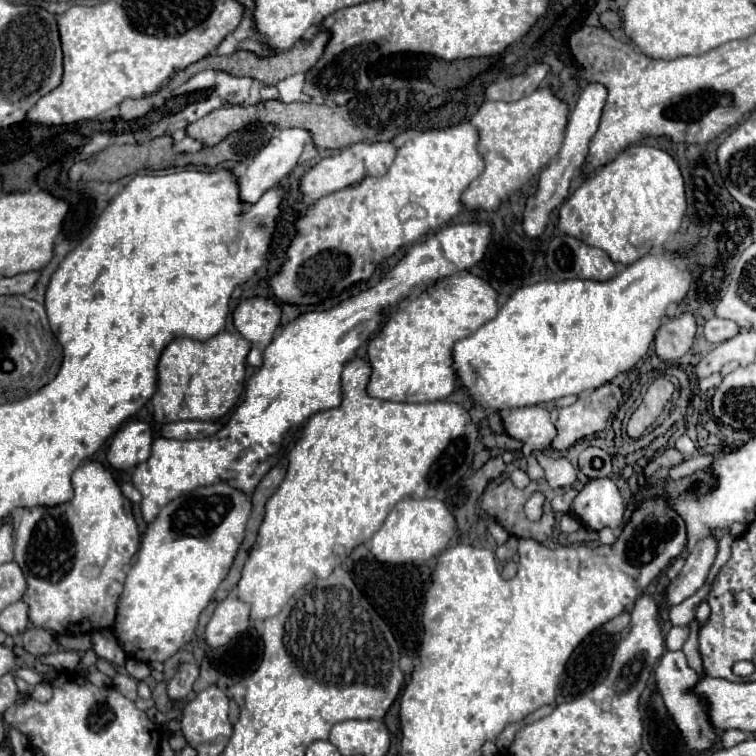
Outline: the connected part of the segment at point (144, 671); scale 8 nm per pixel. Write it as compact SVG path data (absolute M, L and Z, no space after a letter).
M129 660L129 674L131 674L135 680L145 680L145 678L149 676L149 666L143 664L143 662Z

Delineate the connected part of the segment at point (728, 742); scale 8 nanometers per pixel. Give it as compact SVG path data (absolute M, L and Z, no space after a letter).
M727 730L721 740L723 740L723 746L725 746L725 748L731 748L731 746L735 746L735 744L739 744L739 742L745 742L747 738L749 738L747 732L741 732L741 730Z

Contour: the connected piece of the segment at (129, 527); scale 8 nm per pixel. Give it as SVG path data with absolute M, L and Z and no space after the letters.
M83 462L71 476L75 496L61 506L25 508L21 510L19 526L15 530L15 562L27 578L27 592L23 602L29 606L29 620L33 626L53 634L73 632L85 620L93 618L95 628L109 628L115 620L117 600L123 592L131 558L139 548L139 532L131 514L131 502L123 496L111 472L99 462Z

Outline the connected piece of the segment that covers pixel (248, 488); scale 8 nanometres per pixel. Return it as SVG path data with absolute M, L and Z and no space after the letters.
M487 224L447 225L429 234L425 242L413 244L405 258L371 290L351 296L331 310L309 312L289 322L265 348L263 366L249 378L245 400L217 434L203 440L153 440L149 460L135 466L131 476L133 486L143 496L141 512L145 522L151 522L179 494L199 486L231 480L233 488L251 496L261 478L271 470L271 456L279 452L283 436L311 414L339 406L341 372L357 348L377 330L383 308L397 304L417 288L425 288L431 280L471 268L483 258L489 238L491 228Z

